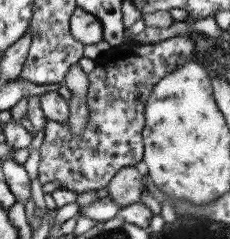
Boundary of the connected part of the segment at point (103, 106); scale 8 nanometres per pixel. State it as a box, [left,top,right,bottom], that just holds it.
[38,33,193,194]

